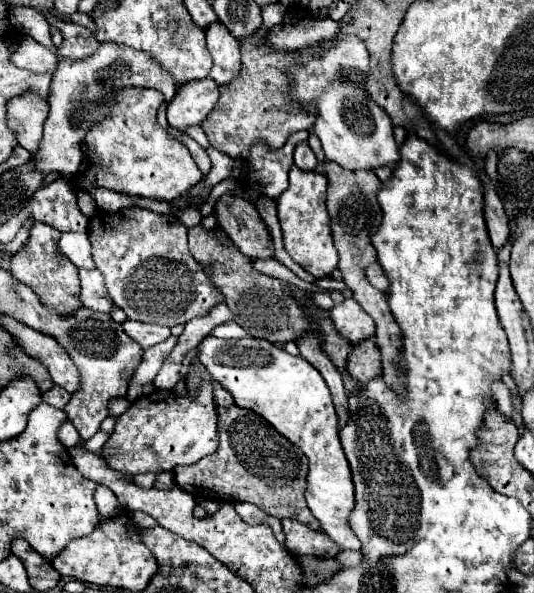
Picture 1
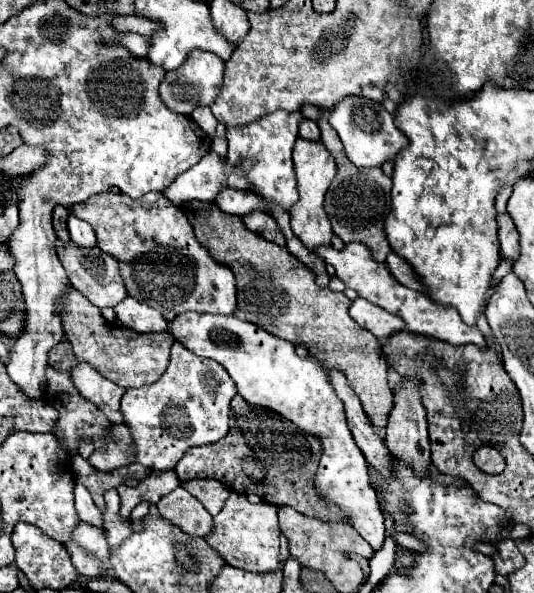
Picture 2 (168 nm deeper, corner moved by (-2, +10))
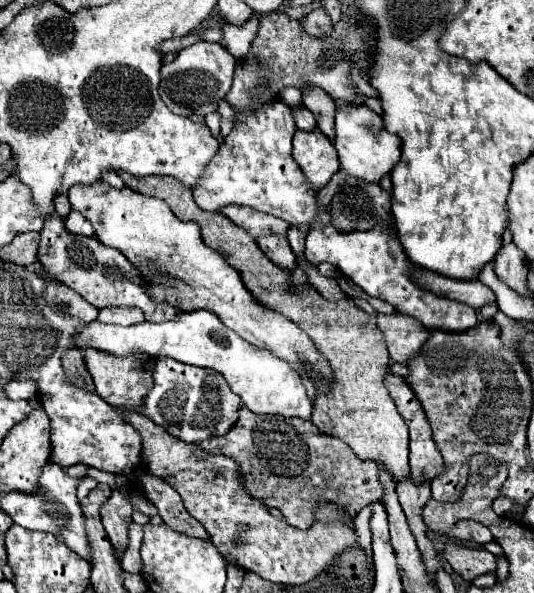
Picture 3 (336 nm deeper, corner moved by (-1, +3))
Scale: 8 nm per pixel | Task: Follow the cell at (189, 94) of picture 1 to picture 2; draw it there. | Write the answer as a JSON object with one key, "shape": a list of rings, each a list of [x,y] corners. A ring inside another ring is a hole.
{"shape":[[[195,49],[189,53],[187,61],[181,67],[165,73],[165,77],[159,85],[159,93],[171,111],[191,115],[191,111],[195,107],[211,105],[215,101],[215,97],[219,95],[219,89],[221,89],[223,71],[225,71],[225,61],[219,59],[219,55]]]}

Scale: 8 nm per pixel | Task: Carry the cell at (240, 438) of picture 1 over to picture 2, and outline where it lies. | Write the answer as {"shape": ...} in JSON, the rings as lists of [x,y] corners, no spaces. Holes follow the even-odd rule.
{"shape":[[[239,395],[233,399],[231,407],[229,433],[217,443],[193,447],[181,457],[175,467],[181,481],[211,477],[235,493],[255,493],[271,505],[289,505],[307,517],[321,521],[347,521],[349,515],[341,507],[323,501],[315,489],[317,465],[323,453],[319,437],[295,427],[279,413],[263,407],[251,407],[251,425],[241,425],[249,415],[249,405]]]}

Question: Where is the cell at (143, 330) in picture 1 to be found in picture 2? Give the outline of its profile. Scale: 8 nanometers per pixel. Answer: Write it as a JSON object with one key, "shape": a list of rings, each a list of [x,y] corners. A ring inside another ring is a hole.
{"shape":[[[133,297],[123,299],[119,305],[113,307],[117,319],[125,325],[131,327],[137,333],[151,333],[151,331],[163,331],[167,327],[167,321],[161,317],[159,311],[151,309],[145,303],[139,303]]]}

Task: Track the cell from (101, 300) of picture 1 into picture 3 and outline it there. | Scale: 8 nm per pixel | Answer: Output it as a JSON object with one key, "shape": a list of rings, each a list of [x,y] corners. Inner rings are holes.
{"shape":[[[54,212],[50,220],[44,224],[40,232],[40,248],[38,248],[38,260],[44,266],[44,270],[54,276],[56,280],[62,280],[72,290],[76,290],[86,302],[90,302],[94,308],[110,308],[110,306],[136,306],[144,312],[148,322],[166,322],[172,320],[180,310],[172,306],[162,306],[152,302],[152,298],[144,292],[140,286],[138,270],[122,256],[122,252],[102,246],[96,238],[86,236],[74,236],[64,228],[64,222]]]}

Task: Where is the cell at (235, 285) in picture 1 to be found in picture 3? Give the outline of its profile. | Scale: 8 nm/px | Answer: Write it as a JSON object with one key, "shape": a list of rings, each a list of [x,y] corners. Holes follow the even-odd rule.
{"shape":[[[118,172],[128,188],[162,198],[176,218],[192,220],[200,224],[202,240],[212,250],[220,252],[226,262],[240,272],[244,286],[250,294],[266,308],[280,312],[302,332],[310,336],[316,350],[328,360],[332,370],[332,380],[322,380],[316,372],[308,372],[314,388],[316,400],[312,410],[312,422],[320,432],[342,438],[360,460],[376,460],[382,462],[394,480],[402,480],[410,474],[408,468],[408,428],[402,416],[396,410],[394,400],[390,398],[384,386],[384,374],[390,362],[386,344],[382,340],[382,332],[376,328],[374,316],[362,312],[354,306],[350,298],[328,302],[324,300],[308,282],[292,288],[292,270],[276,266],[254,242],[254,238],[240,226],[236,226],[230,218],[220,212],[206,212],[194,204],[192,190],[178,180],[170,180],[170,176],[148,176],[142,180],[134,180],[132,176]]]}

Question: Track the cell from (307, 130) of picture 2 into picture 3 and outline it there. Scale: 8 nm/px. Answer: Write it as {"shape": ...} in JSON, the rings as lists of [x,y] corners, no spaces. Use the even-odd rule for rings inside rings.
{"shape":[[[292,108],[292,110],[294,110],[294,120],[296,120],[298,130],[312,132],[316,128],[316,120],[310,110],[306,110],[306,108]]]}

